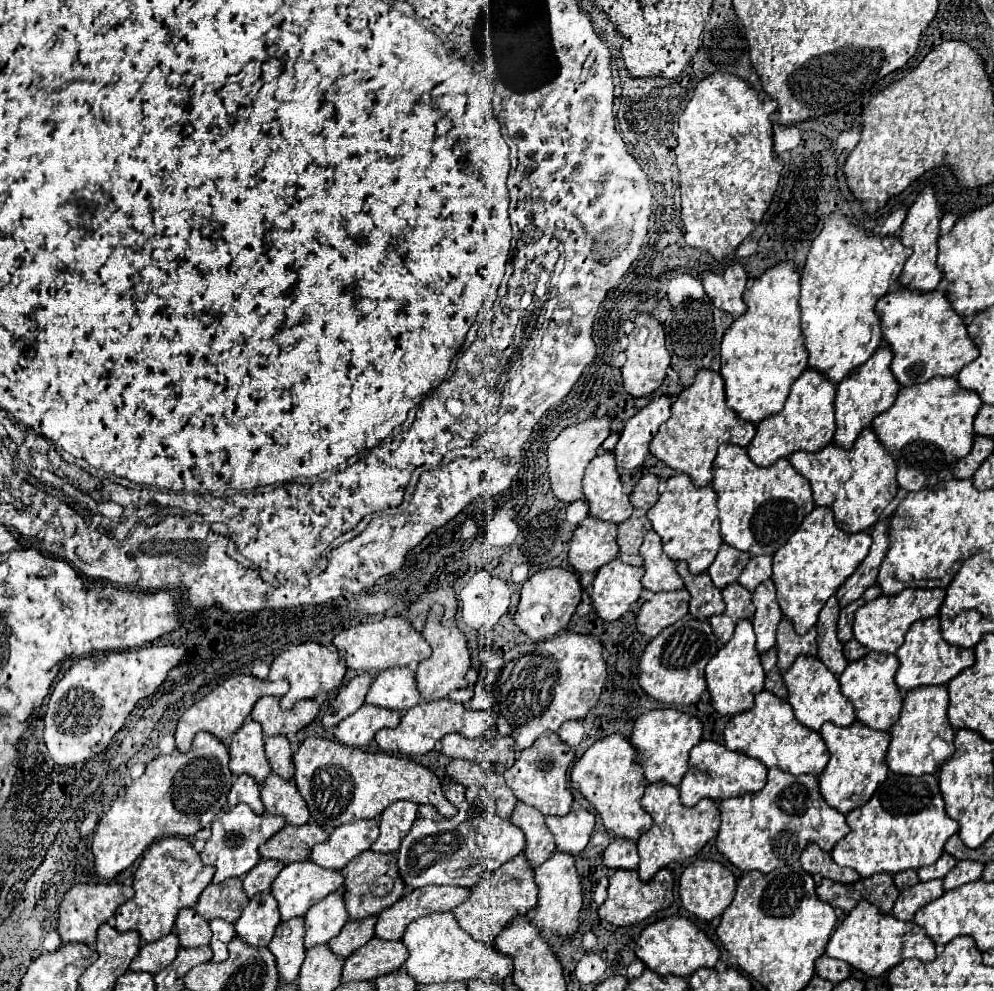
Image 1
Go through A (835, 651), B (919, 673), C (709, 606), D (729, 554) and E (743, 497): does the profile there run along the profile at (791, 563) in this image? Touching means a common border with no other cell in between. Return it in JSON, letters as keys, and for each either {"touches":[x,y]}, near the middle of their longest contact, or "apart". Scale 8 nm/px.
{"A":{"touches":[821,610]},"B":"apart","C":"apart","D":"apart","E":{"touches":[794,531]}}

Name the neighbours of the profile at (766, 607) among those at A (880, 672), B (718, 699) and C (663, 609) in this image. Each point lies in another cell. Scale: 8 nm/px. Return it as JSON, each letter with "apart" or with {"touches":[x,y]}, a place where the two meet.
{"A":"apart","B":{"touches":[755,638]},"C":"apart"}

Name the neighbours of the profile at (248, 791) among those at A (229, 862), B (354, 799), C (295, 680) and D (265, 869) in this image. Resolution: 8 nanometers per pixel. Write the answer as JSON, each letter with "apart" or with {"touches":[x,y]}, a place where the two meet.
{"A":{"touches":[246,806]},"B":"apart","C":"apart","D":"apart"}

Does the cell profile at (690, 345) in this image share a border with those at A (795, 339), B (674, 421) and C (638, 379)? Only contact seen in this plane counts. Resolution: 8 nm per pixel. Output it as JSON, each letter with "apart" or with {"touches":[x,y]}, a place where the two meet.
{"A":{"touches":[721,342]},"B":{"touches":[697,374]},"C":{"touches":[665,344]}}

